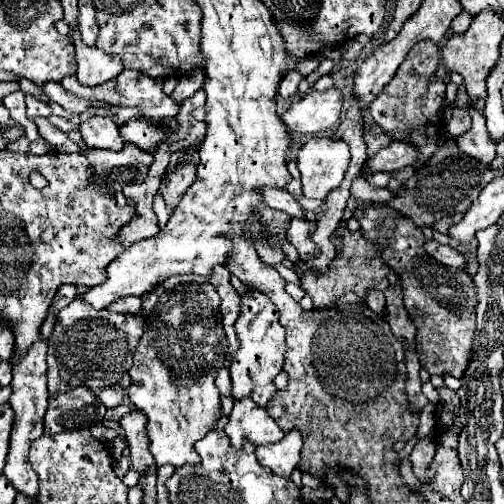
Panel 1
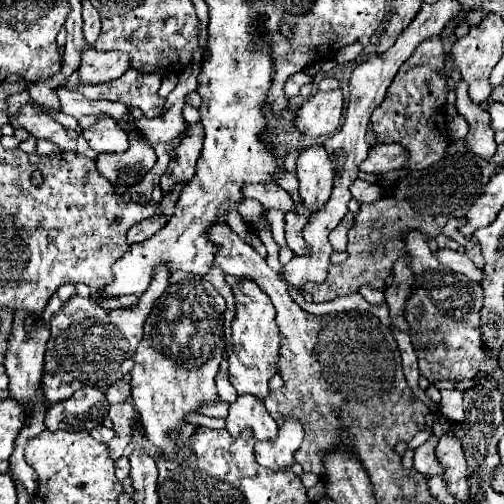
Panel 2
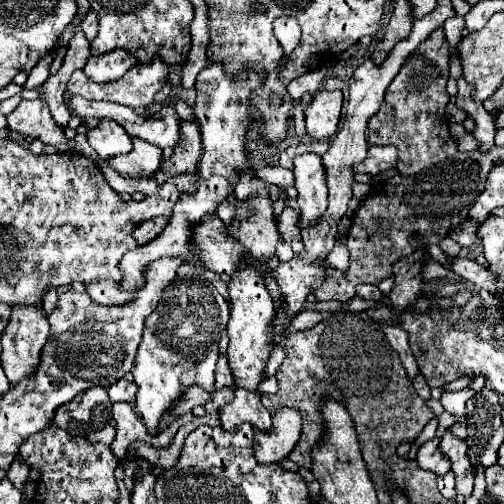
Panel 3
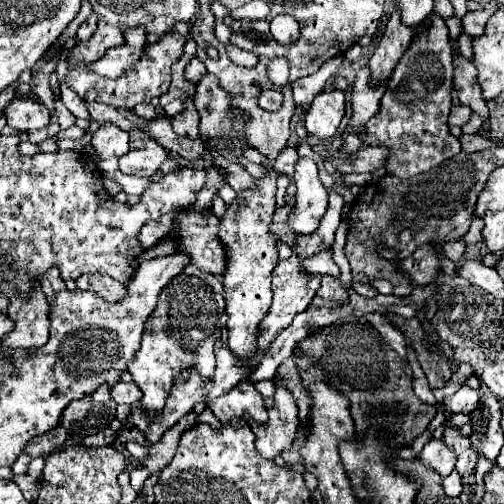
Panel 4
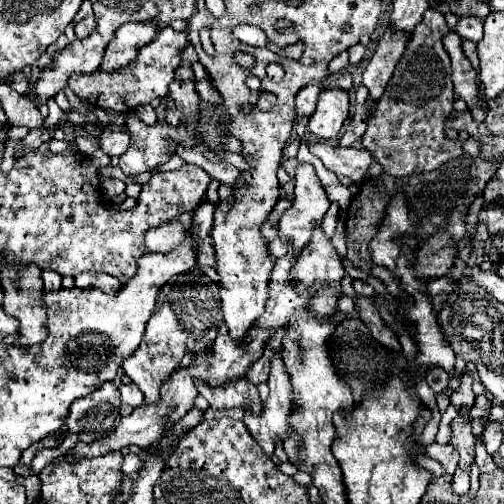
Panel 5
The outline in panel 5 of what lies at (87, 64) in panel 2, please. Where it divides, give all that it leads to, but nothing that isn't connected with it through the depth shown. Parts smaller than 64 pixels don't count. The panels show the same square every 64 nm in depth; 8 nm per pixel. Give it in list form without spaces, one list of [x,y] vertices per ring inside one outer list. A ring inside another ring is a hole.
[[[130,22],[120,26],[116,38],[106,48],[100,70],[116,72],[116,68],[124,68],[124,64],[136,60],[138,50],[144,44],[152,42],[156,38],[156,32],[158,32],[156,24],[146,24],[146,22]]]

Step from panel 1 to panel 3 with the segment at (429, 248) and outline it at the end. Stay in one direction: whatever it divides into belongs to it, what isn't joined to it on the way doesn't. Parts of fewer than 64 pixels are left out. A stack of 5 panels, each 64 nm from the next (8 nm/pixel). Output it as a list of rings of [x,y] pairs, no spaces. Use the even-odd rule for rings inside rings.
[[[452,258],[450,260],[450,266],[452,266],[452,272],[464,276],[466,280],[474,282],[480,288],[486,288],[488,292],[494,292],[494,288],[496,288],[494,276],[484,266],[476,264],[474,260],[468,260],[468,258]]]

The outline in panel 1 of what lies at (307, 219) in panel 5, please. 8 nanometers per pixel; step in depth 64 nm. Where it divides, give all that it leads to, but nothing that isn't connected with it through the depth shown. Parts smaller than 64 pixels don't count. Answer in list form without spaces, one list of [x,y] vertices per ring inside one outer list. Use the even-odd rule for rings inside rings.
[[[336,136],[310,138],[298,150],[298,170],[306,198],[326,198],[336,188],[348,168],[350,148]]]

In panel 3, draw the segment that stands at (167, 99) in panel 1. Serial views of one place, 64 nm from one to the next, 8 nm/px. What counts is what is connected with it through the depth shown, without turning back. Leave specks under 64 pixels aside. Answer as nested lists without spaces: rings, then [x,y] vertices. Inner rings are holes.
[[[154,58],[154,62],[150,66],[132,66],[120,80],[106,82],[106,84],[96,84],[96,82],[88,80],[82,70],[76,70],[68,80],[68,92],[80,94],[86,100],[106,100],[106,102],[118,102],[118,104],[124,104],[130,108],[148,108],[154,104],[154,96],[162,88],[166,78],[168,78],[168,66],[160,58]]]

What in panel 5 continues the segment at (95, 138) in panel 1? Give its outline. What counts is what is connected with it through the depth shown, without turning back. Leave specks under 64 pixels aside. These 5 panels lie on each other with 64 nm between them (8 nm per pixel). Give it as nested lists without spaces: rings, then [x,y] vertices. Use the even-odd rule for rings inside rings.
[[[102,130],[100,138],[98,138],[100,148],[102,148],[110,158],[122,156],[122,154],[128,150],[128,142],[130,142],[128,132],[116,132],[116,130]]]

